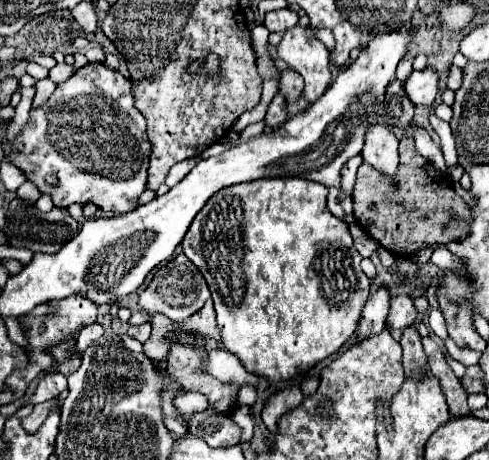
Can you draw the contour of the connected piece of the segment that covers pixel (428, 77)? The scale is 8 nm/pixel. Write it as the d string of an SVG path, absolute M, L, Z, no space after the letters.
M427 67L425 71L413 71L403 87L407 97L415 105L431 105L439 93L437 81L437 73L431 67Z

